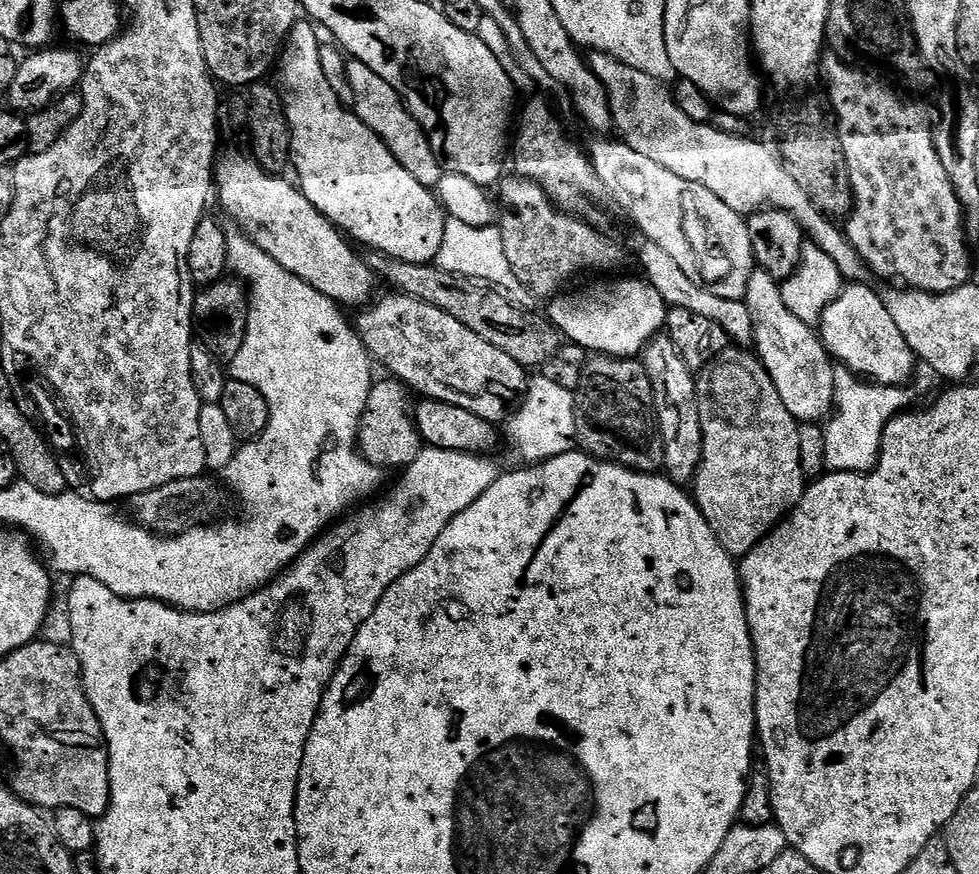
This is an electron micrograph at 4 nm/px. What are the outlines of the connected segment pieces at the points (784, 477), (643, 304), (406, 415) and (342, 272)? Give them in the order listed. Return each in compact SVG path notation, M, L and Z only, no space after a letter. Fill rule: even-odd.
M729 346L726 350L722 350L722 354L718 354L706 367L699 369L696 381L696 392L701 412L701 434L704 441L701 444L700 464L696 468L694 477L694 485L696 484L694 499L700 509L703 510L705 518L712 524L712 528L720 537L720 540L723 541L724 547L736 558L743 557L754 545L760 543L795 508L796 503L804 497L806 487L804 460L800 457L801 425L792 417L790 410L786 410L786 406L774 386L772 376L764 369L764 363L760 361L759 355L753 354L751 351L748 353L748 351L749 349L744 346Z
M639 279L592 284L569 296L561 294L549 303L552 305L546 309L546 315L565 341L573 340L578 347L589 348L589 353L639 357L648 344L665 331L670 311L660 291L647 279Z
M377 379L372 385L372 393L368 395L364 417L360 420L358 447L364 457L382 470L387 468L403 469L418 458L422 447L420 430L414 419L413 401L408 401L410 389L407 384L395 379Z
M223 153L214 168L214 188L218 196L220 192L220 204L240 223L239 231L270 254L278 266L290 270L290 274L302 278L337 305L371 301L378 277L367 259L351 248L345 233L329 222L291 179L283 180L283 175L264 171L259 160L248 156Z

